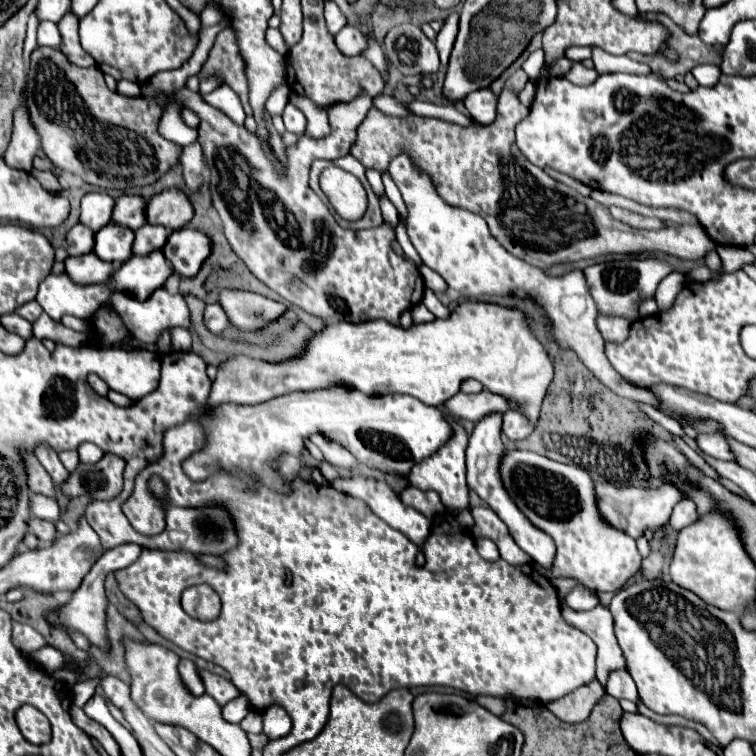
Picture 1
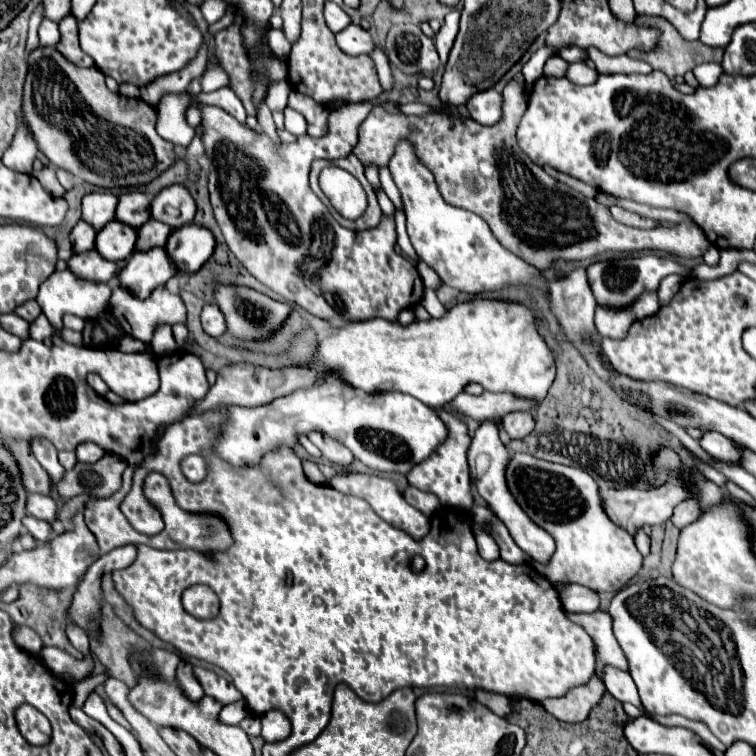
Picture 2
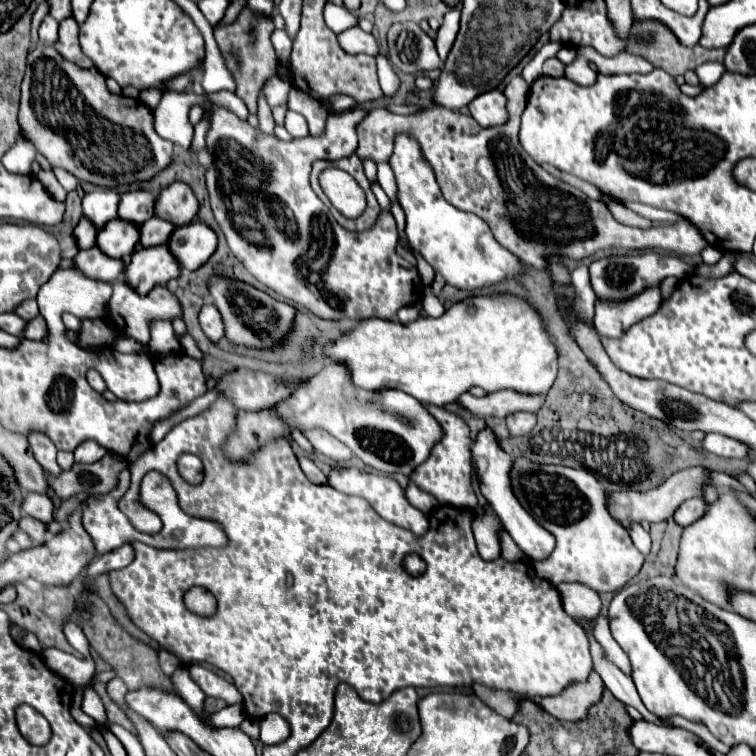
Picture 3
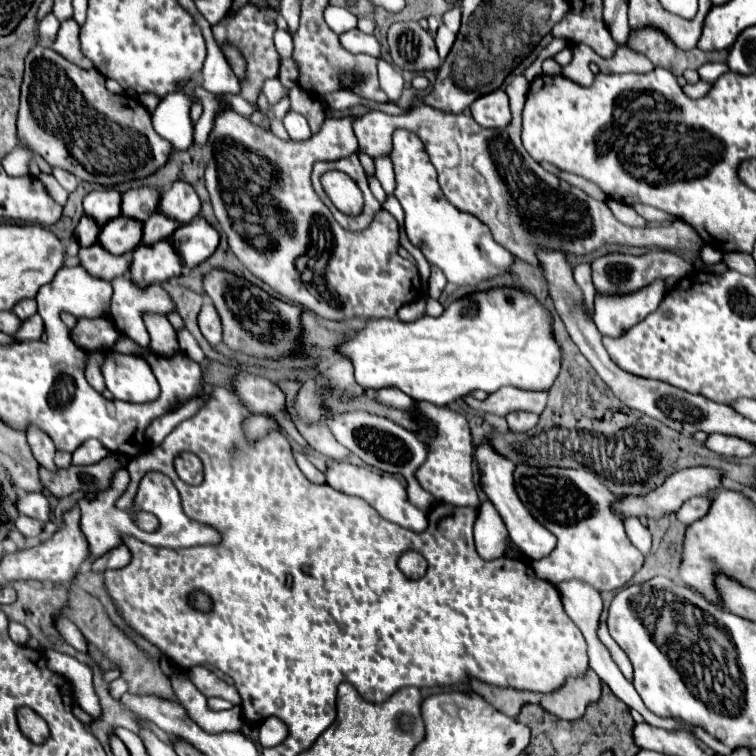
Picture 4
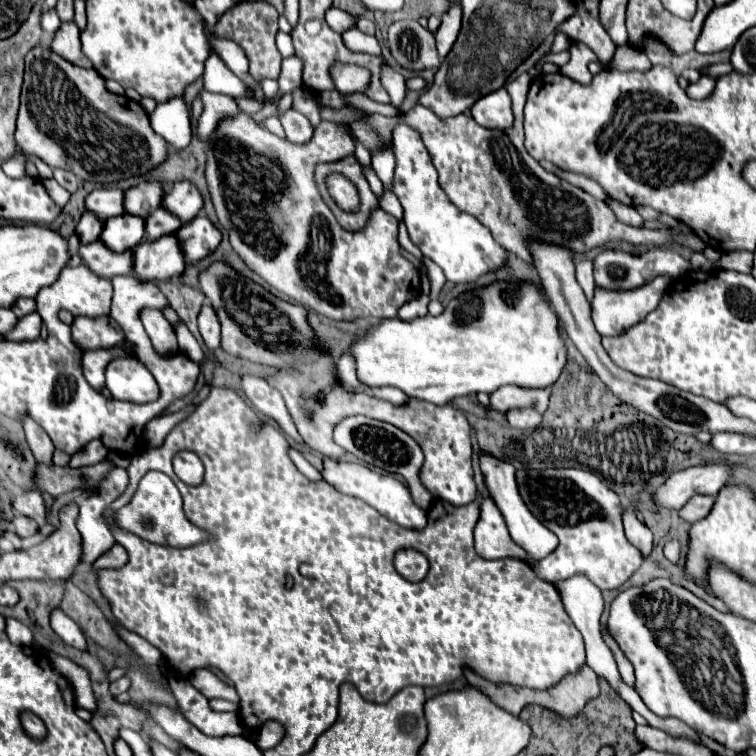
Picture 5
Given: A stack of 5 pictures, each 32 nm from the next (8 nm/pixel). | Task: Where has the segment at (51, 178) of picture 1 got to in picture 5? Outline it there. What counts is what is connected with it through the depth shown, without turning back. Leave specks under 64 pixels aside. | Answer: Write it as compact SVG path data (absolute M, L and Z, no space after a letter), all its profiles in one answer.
M44 179L42 180L48 194L50 197L58 204L60 207L64 207L70 199L71 194L59 185L59 183L54 179Z

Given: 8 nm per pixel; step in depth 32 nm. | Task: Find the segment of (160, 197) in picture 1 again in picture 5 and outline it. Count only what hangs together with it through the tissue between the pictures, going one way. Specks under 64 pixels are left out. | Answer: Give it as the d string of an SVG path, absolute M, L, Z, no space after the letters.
M182 180L182 182L176 182L172 186L172 190L168 190L164 194L162 208L166 208L176 218L180 218L184 224L184 222L190 222L192 218L196 218L200 214L202 198L200 198L200 192L196 190L194 184Z

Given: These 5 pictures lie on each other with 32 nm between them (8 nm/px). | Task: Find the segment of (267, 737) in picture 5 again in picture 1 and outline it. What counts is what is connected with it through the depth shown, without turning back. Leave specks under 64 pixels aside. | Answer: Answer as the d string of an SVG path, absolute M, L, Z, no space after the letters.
M270 706L266 712L262 712L262 720L264 720L264 730L262 732L270 740L282 738L290 732L290 716L280 706Z

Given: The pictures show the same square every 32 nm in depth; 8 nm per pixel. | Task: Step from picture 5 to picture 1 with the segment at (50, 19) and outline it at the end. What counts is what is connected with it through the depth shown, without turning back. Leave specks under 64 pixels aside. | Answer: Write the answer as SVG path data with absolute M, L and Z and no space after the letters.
M40 24L38 26L38 46L52 46L52 48L60 48L62 44L62 36L56 28L56 24Z

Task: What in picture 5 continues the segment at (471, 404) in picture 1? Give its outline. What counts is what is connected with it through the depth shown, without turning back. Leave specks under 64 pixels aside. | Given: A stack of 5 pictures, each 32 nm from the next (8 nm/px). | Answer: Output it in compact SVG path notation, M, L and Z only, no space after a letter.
M504 386L492 392L488 410L496 410L500 414L506 414L512 408L534 408L536 412L544 412L548 406L550 388L542 390L530 390L530 388L518 388L518 386Z

